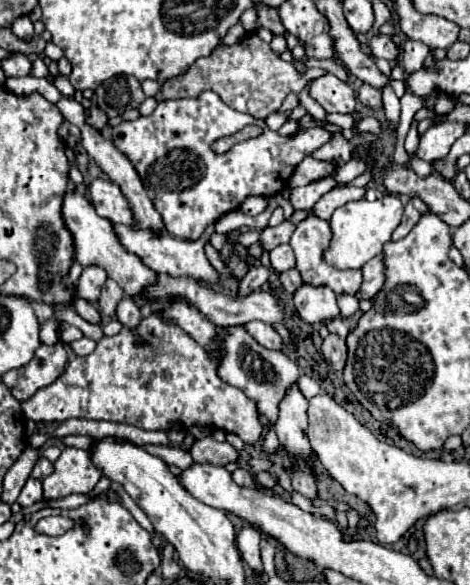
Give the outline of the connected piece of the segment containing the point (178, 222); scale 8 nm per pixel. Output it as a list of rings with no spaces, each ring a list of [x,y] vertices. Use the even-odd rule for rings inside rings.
[[[203,91],[195,99],[175,99],[175,101],[161,101],[157,109],[149,117],[139,117],[135,121],[121,121],[117,127],[113,127],[113,143],[121,153],[129,157],[133,167],[137,169],[143,187],[153,201],[155,209],[159,211],[165,229],[179,239],[199,239],[201,233],[215,223],[219,217],[223,217],[229,211],[235,211],[243,205],[243,201],[249,195],[255,197],[273,197],[281,193],[287,187],[287,181],[294,172],[296,166],[311,155],[315,149],[319,149],[325,141],[329,141],[329,133],[325,129],[313,127],[307,131],[297,131],[289,137],[279,135],[277,131],[267,128],[264,120],[253,119],[251,115],[233,111],[231,107],[223,105],[221,97],[213,91]],[[245,125],[259,125],[263,129],[261,137],[249,139],[245,143],[237,143],[229,153],[215,155],[209,151],[213,141],[233,135],[241,131]]]

